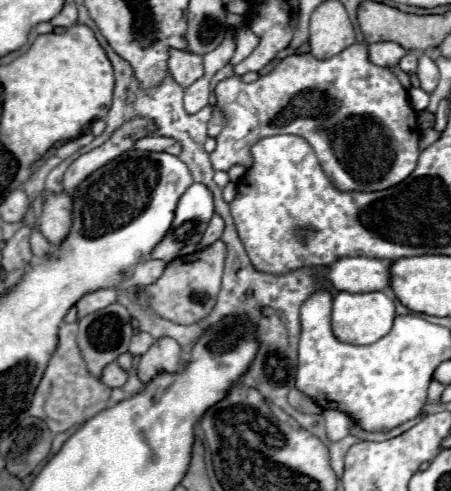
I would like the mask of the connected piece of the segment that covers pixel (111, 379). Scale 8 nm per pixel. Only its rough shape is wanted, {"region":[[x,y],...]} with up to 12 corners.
{"region":[[116,362],[102,370],[100,380],[110,388],[120,388],[128,380]]}

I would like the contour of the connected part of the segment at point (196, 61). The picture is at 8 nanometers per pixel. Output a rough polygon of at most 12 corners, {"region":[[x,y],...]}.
{"region":[[170,48],[168,68],[176,82],[202,78],[202,58]]}

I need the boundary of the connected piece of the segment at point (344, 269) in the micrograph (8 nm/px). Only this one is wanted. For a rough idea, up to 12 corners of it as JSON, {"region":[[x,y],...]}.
{"region":[[340,258],[328,280],[346,292],[390,288],[380,258]]}

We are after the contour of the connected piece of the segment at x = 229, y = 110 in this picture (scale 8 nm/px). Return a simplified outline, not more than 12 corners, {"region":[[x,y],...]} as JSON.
{"region":[[354,42],[216,86],[214,170],[272,134],[314,146],[342,192],[416,168],[418,126],[392,68]]}

